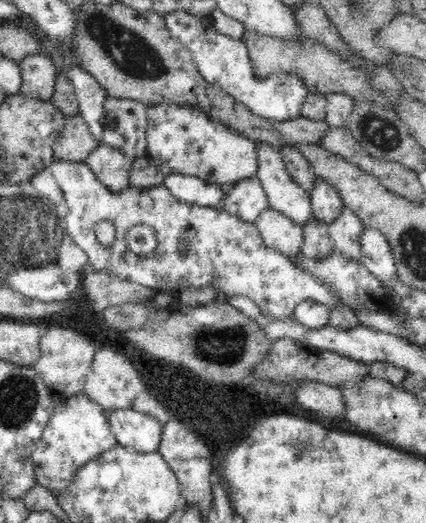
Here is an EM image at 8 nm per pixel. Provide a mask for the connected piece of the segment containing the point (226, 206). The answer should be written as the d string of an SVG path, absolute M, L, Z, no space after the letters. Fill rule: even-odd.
M256 177L236 181L225 188L225 197L221 202L223 210L243 221L254 223L257 216L269 206L267 194Z

